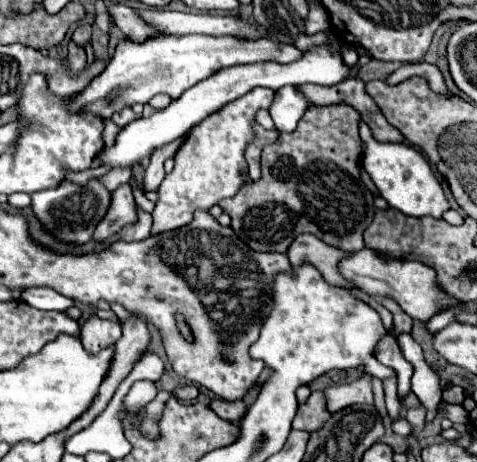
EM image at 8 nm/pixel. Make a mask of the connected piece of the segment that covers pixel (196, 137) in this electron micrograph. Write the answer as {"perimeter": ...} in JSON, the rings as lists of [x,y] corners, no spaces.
{"perimeter":[[[254,88],[246,96],[210,114],[190,130],[182,150],[178,150],[174,156],[174,170],[166,174],[164,182],[158,188],[156,208],[152,212],[152,234],[182,228],[192,220],[194,210],[208,210],[218,200],[230,198],[238,192],[238,188],[244,184],[242,172],[248,170],[244,150],[254,136],[250,124],[254,122],[254,114],[260,108],[270,108],[272,100],[274,92],[270,92],[268,88]]]}

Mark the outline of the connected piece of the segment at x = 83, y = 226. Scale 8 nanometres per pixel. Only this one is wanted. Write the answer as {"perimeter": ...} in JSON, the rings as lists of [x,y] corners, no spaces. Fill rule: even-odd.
{"perimeter":[[[98,178],[88,180],[86,186],[64,180],[54,190],[34,192],[32,194],[32,212],[40,220],[44,230],[50,232],[56,240],[80,246],[92,238],[94,228],[98,226],[98,222],[106,216],[106,212],[110,208],[110,200],[112,200],[112,192],[106,190]]]}

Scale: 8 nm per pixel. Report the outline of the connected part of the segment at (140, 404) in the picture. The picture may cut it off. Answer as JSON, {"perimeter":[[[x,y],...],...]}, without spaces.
{"perimeter":[[[148,380],[134,382],[130,392],[124,398],[124,412],[132,414],[132,416],[140,414],[146,408],[146,404],[154,400],[156,394],[158,394],[158,388],[154,382],[148,382]]]}

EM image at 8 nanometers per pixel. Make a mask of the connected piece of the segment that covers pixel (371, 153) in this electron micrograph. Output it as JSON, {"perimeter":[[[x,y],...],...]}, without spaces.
{"perimeter":[[[366,126],[360,128],[360,136],[364,142],[362,168],[370,174],[372,182],[380,190],[382,198],[390,204],[390,208],[416,218],[420,216],[440,218],[450,208],[440,182],[436,180],[430,164],[424,160],[424,156],[418,150],[414,150],[410,144],[404,144],[404,142],[398,142],[398,144],[378,142],[372,138]]]}

